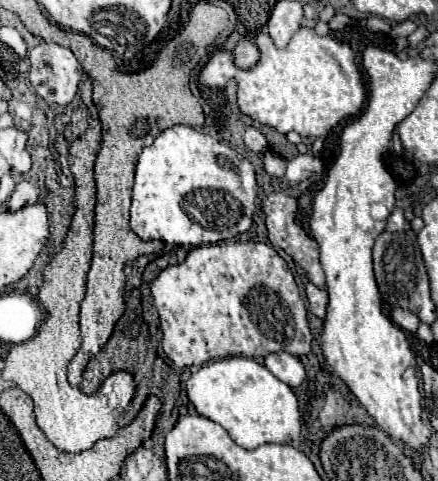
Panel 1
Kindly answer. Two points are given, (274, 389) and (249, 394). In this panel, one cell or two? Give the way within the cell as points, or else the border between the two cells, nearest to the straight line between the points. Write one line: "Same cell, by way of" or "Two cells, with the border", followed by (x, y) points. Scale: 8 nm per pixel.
Same cell, by way of (262, 393)

